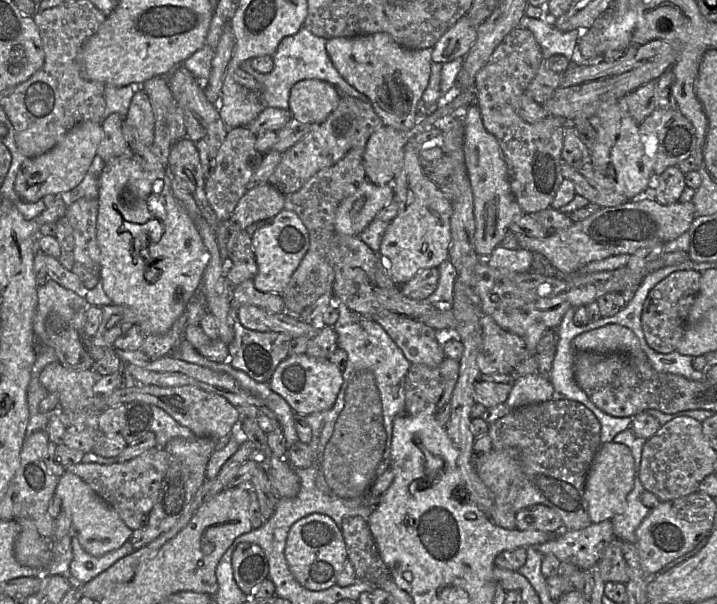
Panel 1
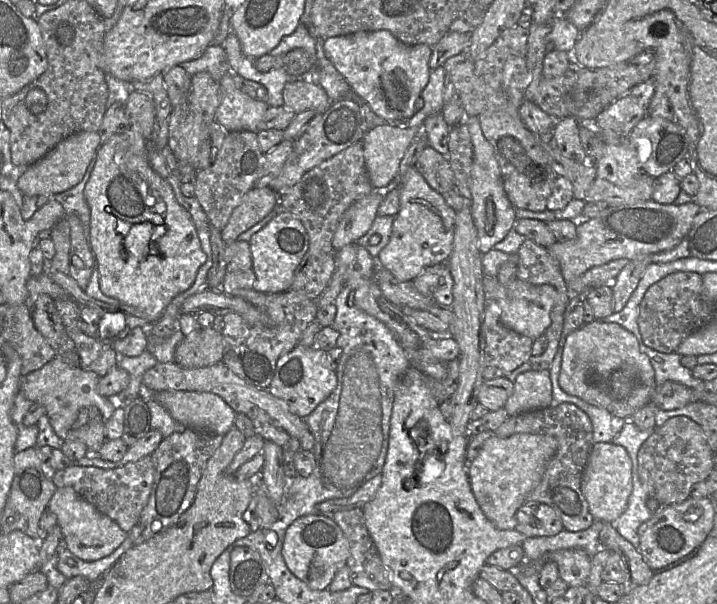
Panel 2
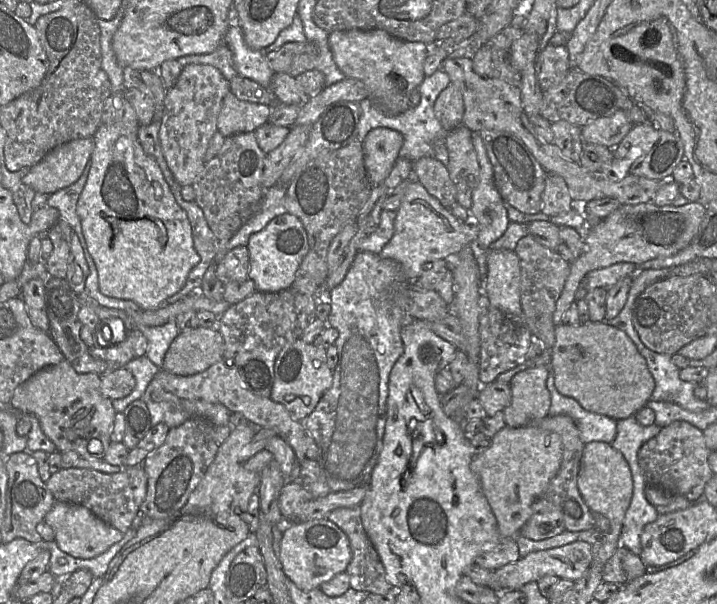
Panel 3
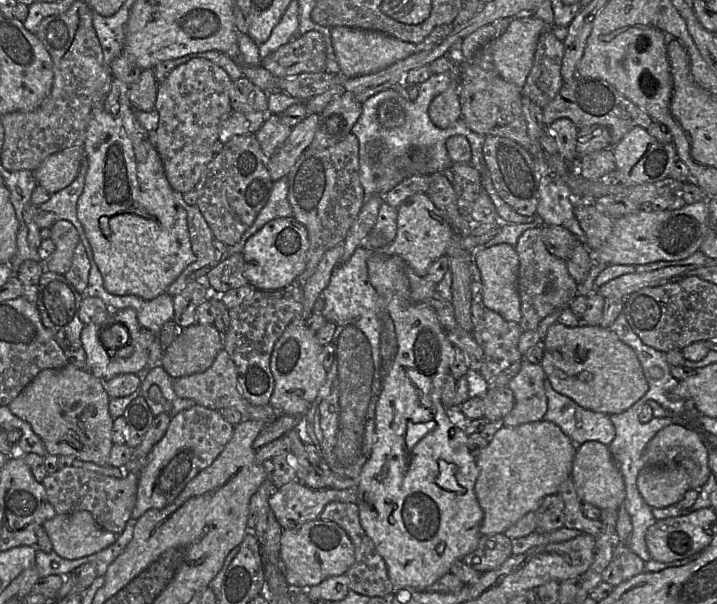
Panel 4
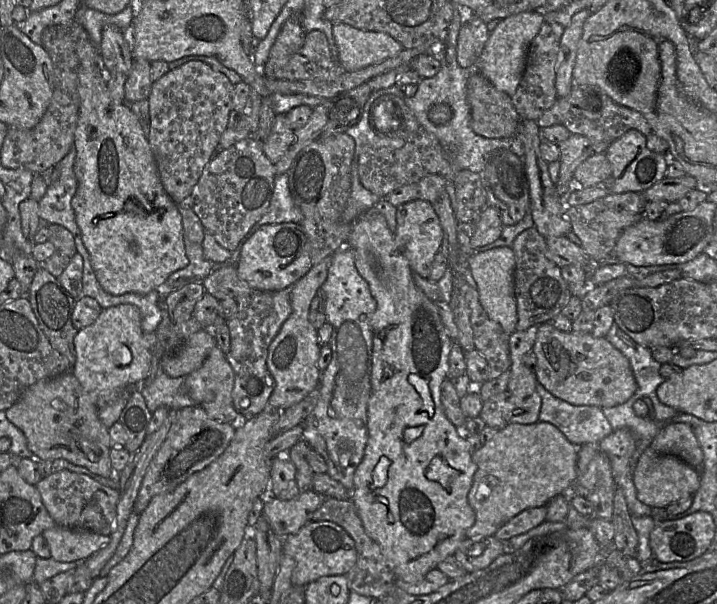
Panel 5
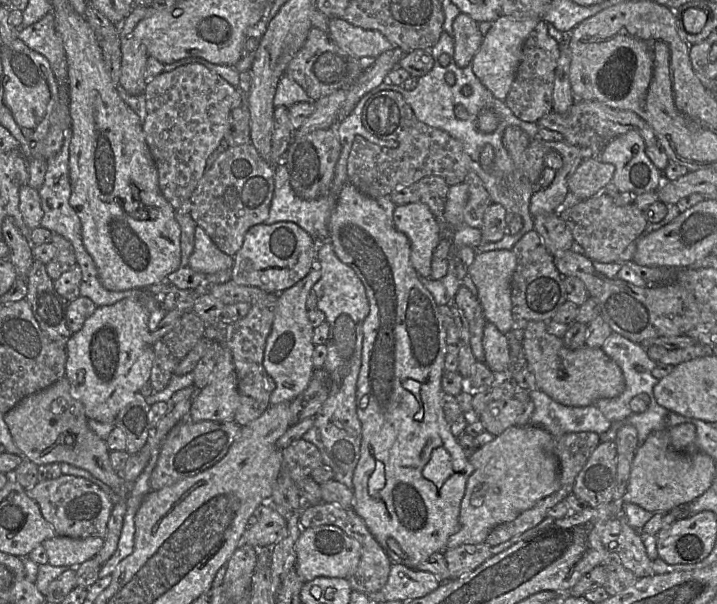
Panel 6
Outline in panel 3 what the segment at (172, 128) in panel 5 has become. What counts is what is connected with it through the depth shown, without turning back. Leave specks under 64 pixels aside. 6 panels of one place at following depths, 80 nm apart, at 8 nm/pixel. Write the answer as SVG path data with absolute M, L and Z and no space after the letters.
M188 64L176 83L166 91L159 139L167 165L180 186L192 185L205 165L208 145L217 129L224 97L230 92L229 81L208 64Z

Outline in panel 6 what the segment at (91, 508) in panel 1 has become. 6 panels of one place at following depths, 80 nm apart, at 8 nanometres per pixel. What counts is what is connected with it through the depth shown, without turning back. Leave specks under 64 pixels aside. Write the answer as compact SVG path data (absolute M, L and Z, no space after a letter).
M55 535L45 540L43 546L52 566L77 567L94 558L104 545L104 538L72 538Z

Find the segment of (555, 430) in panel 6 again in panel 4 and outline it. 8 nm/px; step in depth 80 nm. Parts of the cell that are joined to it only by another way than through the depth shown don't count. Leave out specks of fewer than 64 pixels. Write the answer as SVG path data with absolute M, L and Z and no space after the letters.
M544 389L548 407L543 420L559 426L574 444L598 441L608 446L613 441L616 431L609 415L585 409L554 389Z

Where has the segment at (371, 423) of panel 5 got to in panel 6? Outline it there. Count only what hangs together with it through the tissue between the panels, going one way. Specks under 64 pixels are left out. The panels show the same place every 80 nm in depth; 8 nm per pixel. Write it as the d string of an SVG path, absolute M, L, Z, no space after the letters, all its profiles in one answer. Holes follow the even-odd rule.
M350 182L342 186L339 191L337 202L331 211L328 221L329 242L337 257L346 265L350 266L364 285L369 302L369 314L365 318L362 331L361 367L356 385L356 411L361 423L360 457L352 476L353 503L352 508L363 520L368 530L386 551L392 562L401 562L409 568L417 569L417 566L425 562L435 552L446 550L449 537L456 531L459 521L461 500L465 493L466 483L474 471L464 448L458 443L445 419L441 406L442 389L441 379L444 373L444 360L447 353L446 329L442 322L442 316L438 310L432 294L422 285L418 273L410 262L411 244L408 237L398 231L389 221L383 208L376 201L377 198L367 196L358 190ZM393 538L399 544L402 554L398 557L387 545L387 539Z

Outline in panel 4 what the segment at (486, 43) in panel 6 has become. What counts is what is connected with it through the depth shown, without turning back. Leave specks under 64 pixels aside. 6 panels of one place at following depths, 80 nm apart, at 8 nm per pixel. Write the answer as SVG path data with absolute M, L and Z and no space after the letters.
M533 14L512 18L507 29L493 39L493 64L504 80L522 88L531 71L537 41L545 23Z

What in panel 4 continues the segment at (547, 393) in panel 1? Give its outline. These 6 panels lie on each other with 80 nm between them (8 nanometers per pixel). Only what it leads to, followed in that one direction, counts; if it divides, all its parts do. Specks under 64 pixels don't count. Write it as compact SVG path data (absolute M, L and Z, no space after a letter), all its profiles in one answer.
M525 358L519 372L507 385L513 392L514 407L503 418L505 426L515 427L543 420L548 402L544 389L545 372L540 364L531 364Z

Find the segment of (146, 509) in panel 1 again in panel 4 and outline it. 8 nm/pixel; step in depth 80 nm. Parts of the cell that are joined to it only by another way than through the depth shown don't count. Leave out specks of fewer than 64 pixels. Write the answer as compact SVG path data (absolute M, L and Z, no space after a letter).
M71 465L47 474L41 483L56 514L71 514L86 510L101 527L121 534L132 517L137 499L138 480L139 472L126 472L122 478L115 478Z

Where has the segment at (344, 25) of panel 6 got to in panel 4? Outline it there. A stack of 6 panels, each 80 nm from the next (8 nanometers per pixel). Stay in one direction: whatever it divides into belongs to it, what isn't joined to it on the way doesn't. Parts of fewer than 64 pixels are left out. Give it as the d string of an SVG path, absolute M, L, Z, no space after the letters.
M347 26L331 28L331 40L340 71L348 78L379 72L416 53L416 44L401 41L382 32Z

